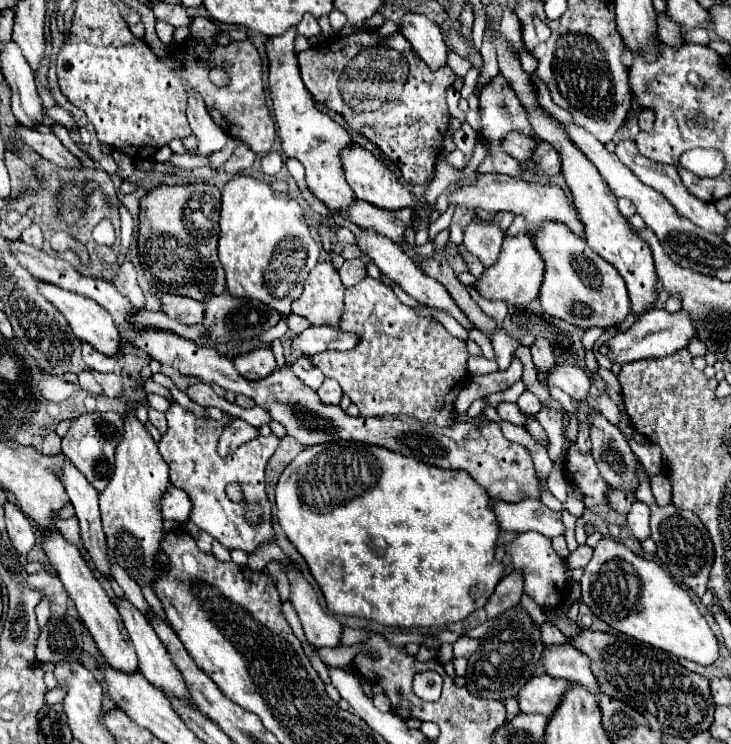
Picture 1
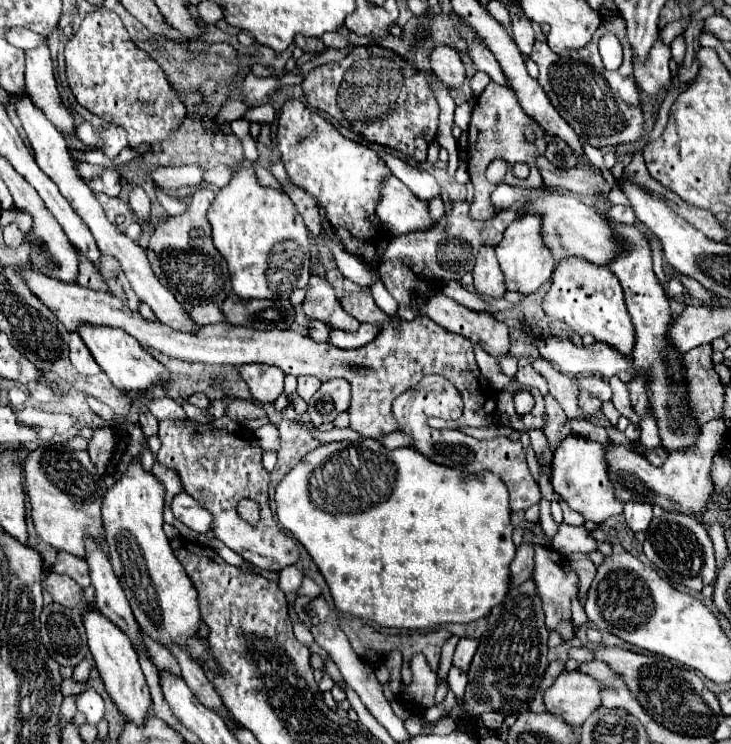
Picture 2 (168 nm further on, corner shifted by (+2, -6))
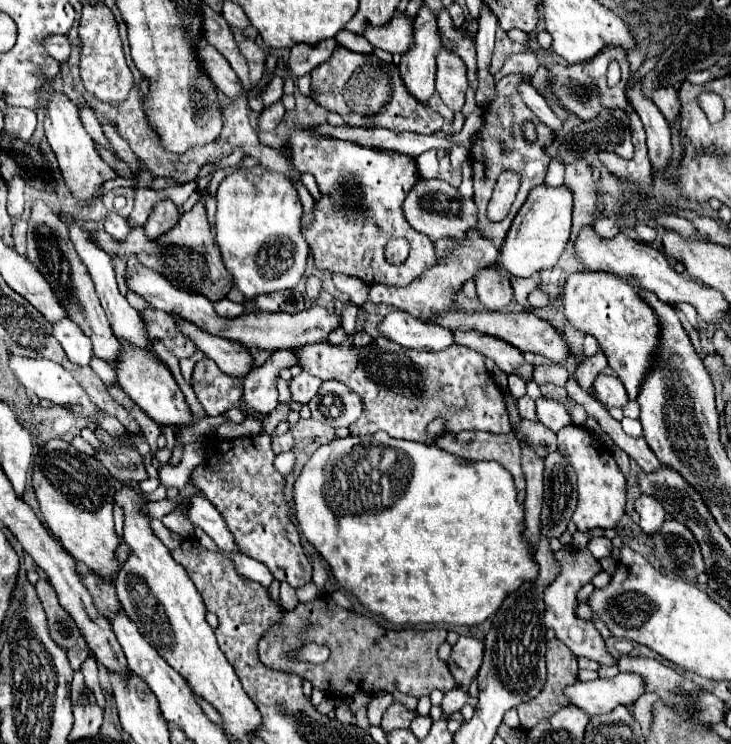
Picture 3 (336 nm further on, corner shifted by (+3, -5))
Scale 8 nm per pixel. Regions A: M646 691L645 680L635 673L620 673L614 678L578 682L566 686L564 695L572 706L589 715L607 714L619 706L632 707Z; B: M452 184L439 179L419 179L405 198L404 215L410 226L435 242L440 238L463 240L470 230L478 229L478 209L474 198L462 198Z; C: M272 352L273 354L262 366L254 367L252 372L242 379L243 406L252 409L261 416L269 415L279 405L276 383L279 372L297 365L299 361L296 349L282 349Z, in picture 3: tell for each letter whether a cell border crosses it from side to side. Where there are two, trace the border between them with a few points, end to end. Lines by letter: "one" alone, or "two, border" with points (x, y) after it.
A: one
B: one
C: one

